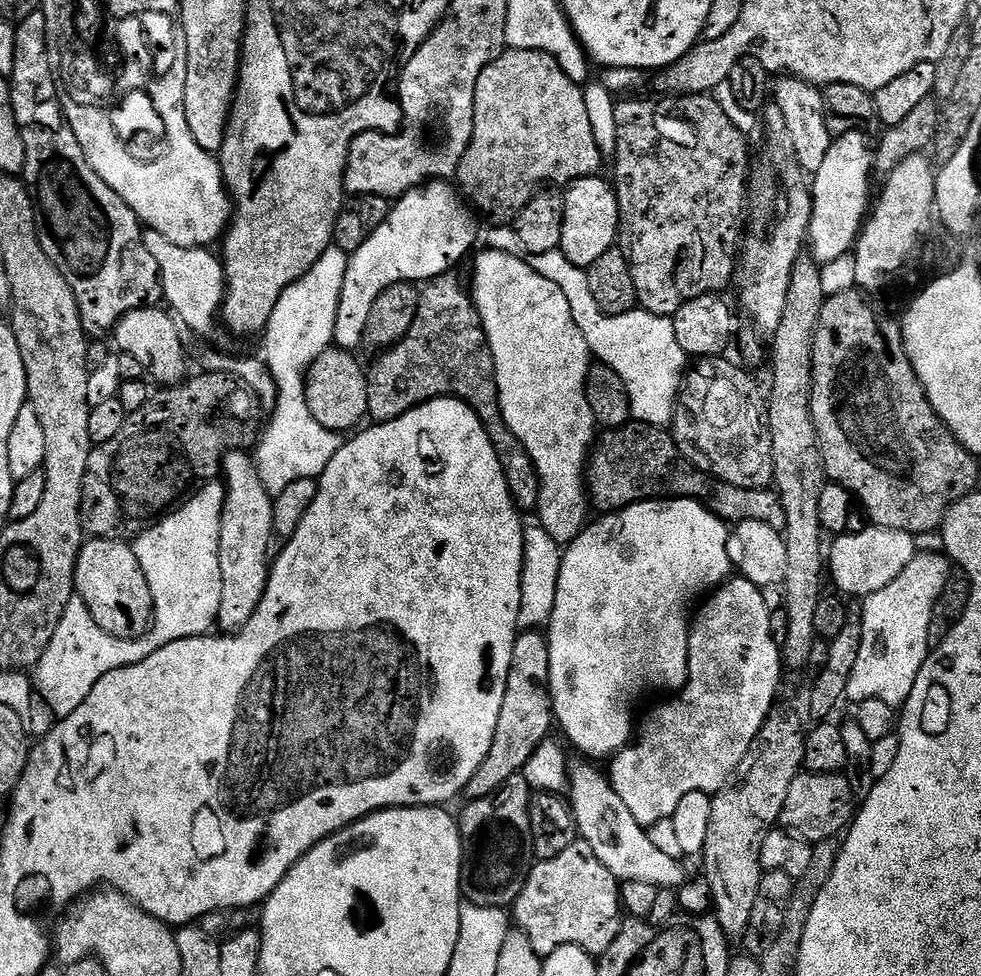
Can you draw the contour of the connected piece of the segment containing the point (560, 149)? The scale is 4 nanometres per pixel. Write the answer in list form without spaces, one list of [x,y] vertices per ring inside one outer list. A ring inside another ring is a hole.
[[[516,48],[505,50],[484,67],[476,83],[474,134],[468,147],[463,149],[461,156],[464,157],[456,168],[455,183],[465,201],[483,219],[485,216],[496,224],[515,221],[520,211],[533,203],[535,196],[532,195],[539,184],[564,186],[601,171],[600,148],[595,135],[581,85],[571,81],[549,55]]]

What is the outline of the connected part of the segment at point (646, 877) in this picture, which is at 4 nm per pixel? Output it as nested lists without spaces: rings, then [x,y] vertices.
[[[584,763],[588,764],[576,764],[573,768],[571,765],[566,772],[566,796],[570,801],[572,817],[576,820],[579,839],[588,843],[598,862],[602,862],[602,866],[606,866],[606,870],[610,870],[617,881],[650,882],[658,889],[681,888],[686,882],[684,868],[679,864],[681,861],[675,856],[662,854],[662,850],[654,846],[645,825],[637,822],[634,814],[630,814],[626,802],[618,798],[607,775],[592,765],[595,763]]]

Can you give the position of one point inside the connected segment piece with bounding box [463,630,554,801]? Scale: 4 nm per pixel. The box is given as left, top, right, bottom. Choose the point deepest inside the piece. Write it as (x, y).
(526, 717)

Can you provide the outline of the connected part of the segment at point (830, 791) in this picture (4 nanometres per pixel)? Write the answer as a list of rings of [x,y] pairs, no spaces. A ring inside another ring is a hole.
[[[804,770],[794,778],[794,782],[790,782],[779,823],[805,842],[830,840],[839,837],[851,825],[854,819],[852,803],[854,797],[847,775]]]

